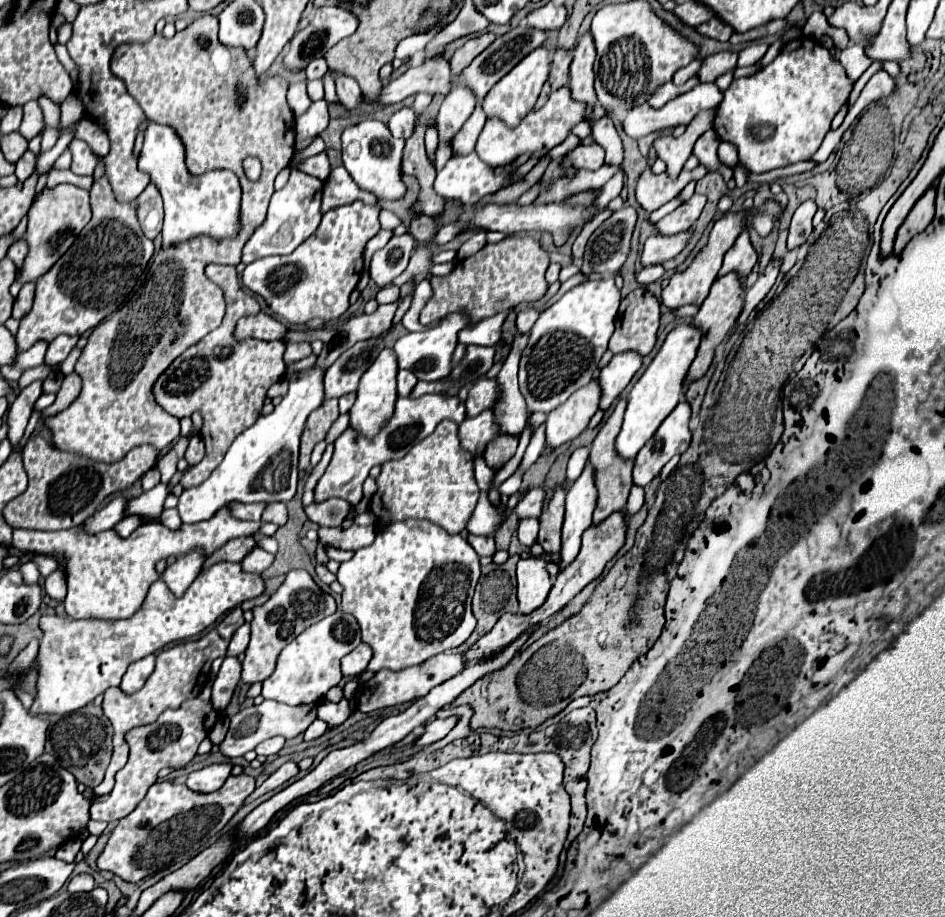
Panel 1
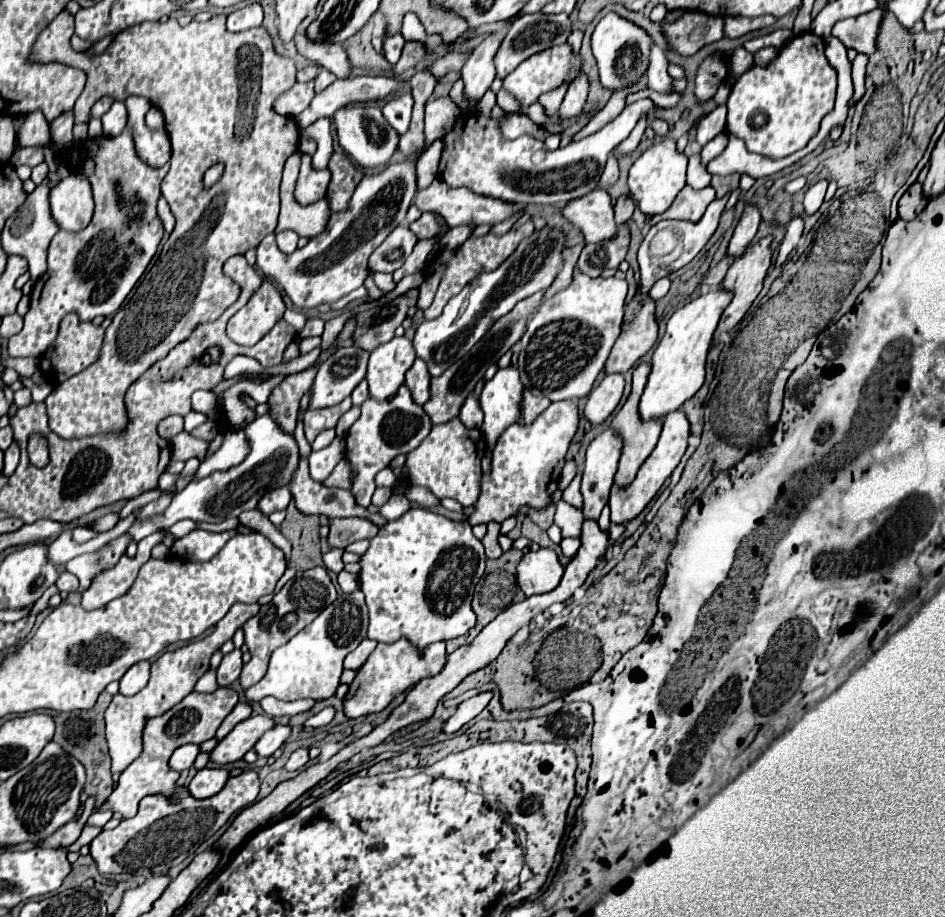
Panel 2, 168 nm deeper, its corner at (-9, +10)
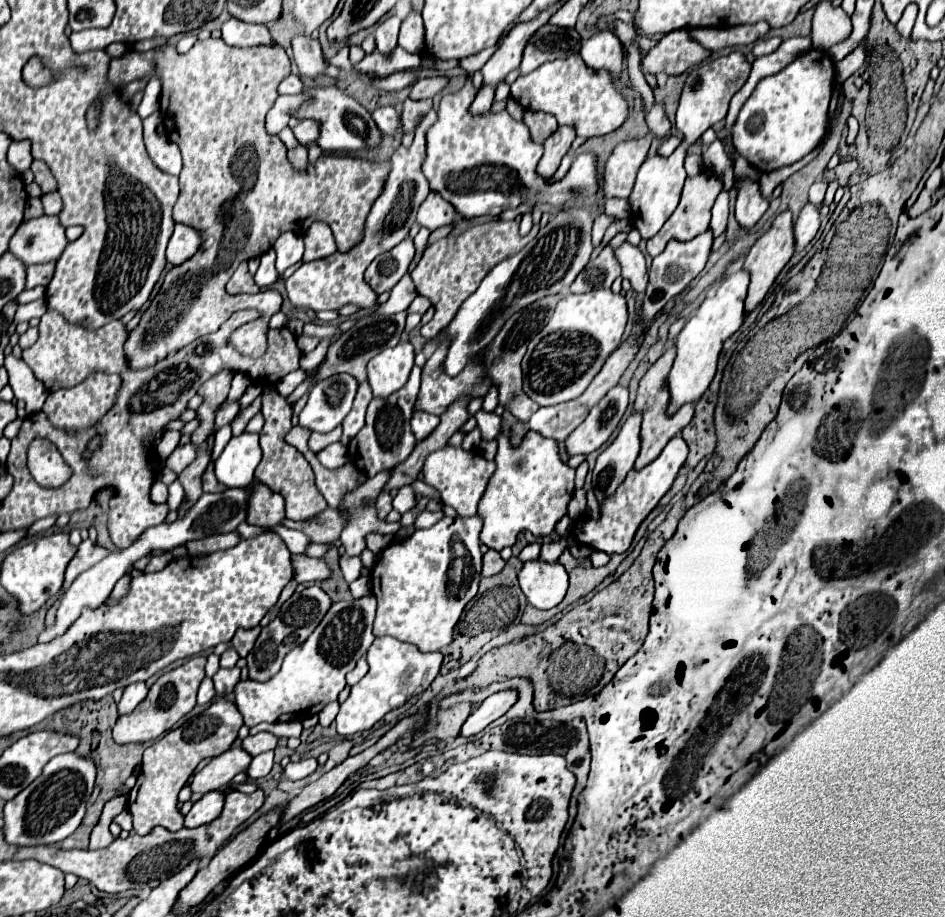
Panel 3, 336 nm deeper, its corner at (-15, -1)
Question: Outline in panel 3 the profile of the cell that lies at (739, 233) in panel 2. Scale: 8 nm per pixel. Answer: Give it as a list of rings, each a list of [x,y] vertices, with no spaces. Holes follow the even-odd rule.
[[[738,179],[736,181],[736,205],[734,205],[734,215],[736,221],[742,227],[752,227],[758,223],[758,219],[764,215],[768,209],[768,201],[760,193],[760,185],[752,179]]]

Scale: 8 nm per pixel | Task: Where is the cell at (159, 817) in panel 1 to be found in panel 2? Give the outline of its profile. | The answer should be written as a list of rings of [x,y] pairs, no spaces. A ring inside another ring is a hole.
[[[246,770],[238,776],[228,778],[226,786],[206,800],[194,800],[188,786],[176,786],[174,800],[166,800],[166,796],[144,796],[134,818],[122,820],[114,830],[102,830],[90,842],[90,854],[98,864],[100,874],[130,872],[136,876],[144,876],[156,866],[172,864],[180,856],[182,860],[192,856],[196,848],[216,830],[220,830],[232,814],[250,806],[256,800],[258,790],[258,774],[254,770]]]

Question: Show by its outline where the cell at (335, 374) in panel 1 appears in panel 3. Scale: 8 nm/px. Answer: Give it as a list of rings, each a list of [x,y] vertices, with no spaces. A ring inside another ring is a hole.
[[[344,373],[316,383],[310,391],[308,403],[300,411],[298,425],[318,433],[328,433],[336,429],[350,413],[356,387],[358,381]]]

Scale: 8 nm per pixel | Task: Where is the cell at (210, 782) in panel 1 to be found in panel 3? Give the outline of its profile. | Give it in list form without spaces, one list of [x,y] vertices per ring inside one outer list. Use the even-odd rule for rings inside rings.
[[[210,791],[206,793],[202,799],[198,799],[190,813],[184,817],[184,827],[192,829],[192,827],[200,827],[208,821],[214,821],[224,805],[224,793],[222,791]]]

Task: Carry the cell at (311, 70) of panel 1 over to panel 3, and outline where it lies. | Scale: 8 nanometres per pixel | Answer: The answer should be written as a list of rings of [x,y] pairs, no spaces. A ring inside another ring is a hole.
[[[288,75],[280,85],[278,85],[278,95],[296,95],[302,91],[302,81],[296,75]]]

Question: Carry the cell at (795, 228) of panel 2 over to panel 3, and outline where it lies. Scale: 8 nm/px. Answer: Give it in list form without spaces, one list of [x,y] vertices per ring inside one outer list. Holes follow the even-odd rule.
[[[806,203],[796,219],[796,225],[794,225],[796,251],[802,251],[814,239],[818,227],[820,227],[820,211],[816,205]]]

